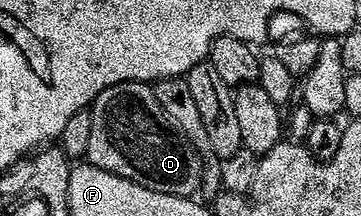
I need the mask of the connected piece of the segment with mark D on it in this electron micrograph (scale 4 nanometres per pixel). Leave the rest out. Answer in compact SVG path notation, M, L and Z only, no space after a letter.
M126 81L125 83L117 83L113 87L105 87L105 91L101 91L97 95L97 99L92 101L90 106L91 124L89 134L89 147L87 148L87 155L85 158L86 164L96 165L101 171L109 171L113 175L119 175L121 179L129 179L134 185L141 187L149 187L149 191L161 191L169 195L177 195L178 197L191 197L200 192L199 180L201 180L201 171L203 170L203 162L200 154L195 152L194 145L188 141L184 133L179 132L175 127L175 122L165 115L165 111L161 107L161 103L157 103L155 98L155 90L146 81Z

